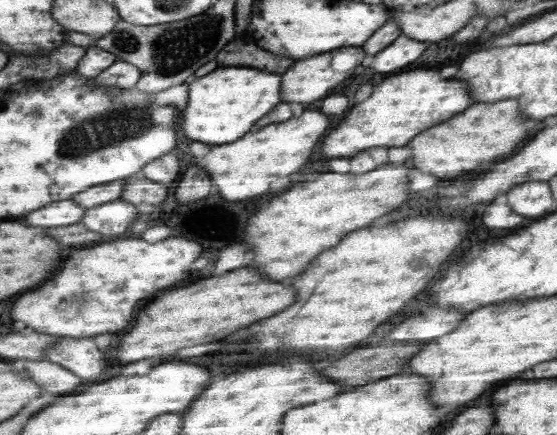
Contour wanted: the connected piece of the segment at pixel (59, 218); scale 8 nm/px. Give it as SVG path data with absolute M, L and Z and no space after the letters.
M61 201L61 203L49 203L41 207L41 211L31 211L25 215L25 223L33 227L65 227L81 223L81 217L85 214L85 207L77 205L75 201Z

